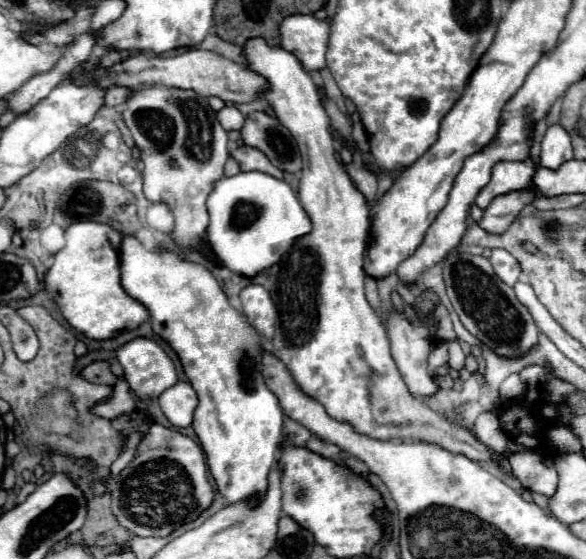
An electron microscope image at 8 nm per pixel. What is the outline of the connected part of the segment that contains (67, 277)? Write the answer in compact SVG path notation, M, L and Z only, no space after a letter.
M78 221L66 229L66 245L54 255L44 287L56 301L62 317L90 339L110 339L112 333L136 329L148 319L146 307L128 297L120 285L118 239L122 235L110 225Z

